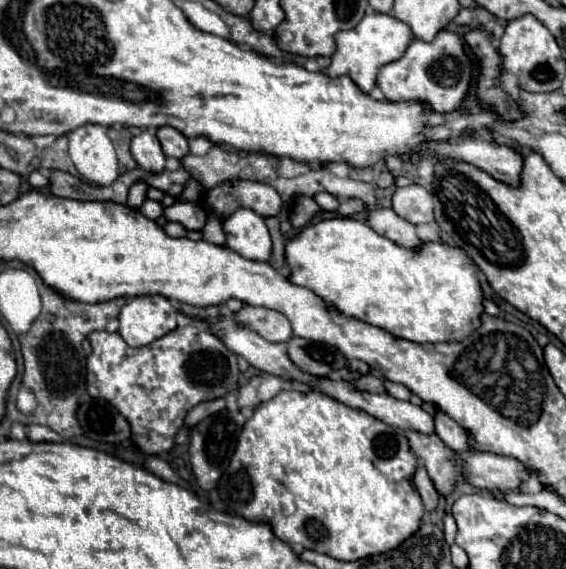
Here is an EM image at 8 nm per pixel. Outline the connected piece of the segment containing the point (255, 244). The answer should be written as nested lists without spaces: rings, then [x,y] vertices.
[[[238,208],[224,224],[226,246],[248,260],[268,262],[272,256],[272,240],[266,222],[248,208]]]

